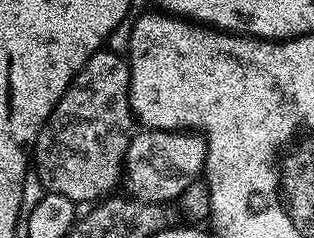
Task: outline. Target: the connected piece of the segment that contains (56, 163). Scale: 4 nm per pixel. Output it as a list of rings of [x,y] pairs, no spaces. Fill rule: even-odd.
[[[97,50],[93,56],[88,57],[88,61],[84,63],[82,71],[75,77],[75,84],[82,84],[82,86],[102,86],[104,84],[104,90],[112,90],[116,92],[118,90],[118,108],[110,108],[108,102],[116,102],[116,98],[112,100],[100,100],[102,104],[102,121],[96,116],[92,116],[94,122],[90,124],[82,124],[82,126],[74,126],[74,128],[68,128],[68,130],[58,130],[56,134],[41,134],[36,137],[34,145],[34,175],[40,180],[40,185],[44,187],[45,192],[53,192],[54,194],[60,194],[60,172],[62,166],[66,164],[66,154],[74,154],[74,186],[72,190],[65,194],[66,198],[70,198],[73,202],[81,202],[80,200],[92,200],[95,201],[96,195],[99,192],[104,192],[107,188],[112,188],[115,184],[118,184],[112,176],[100,176],[100,172],[107,170],[111,164],[119,165],[122,160],[121,145],[112,144],[105,150],[104,156],[96,157],[91,154],[86,155],[86,152],[78,152],[76,154],[76,148],[72,148],[72,142],[76,142],[74,138],[78,138],[78,142],[82,142],[82,147],[87,149],[92,146],[96,140],[96,133],[103,124],[103,127],[119,128],[120,130],[128,130],[133,127],[134,120],[126,120],[126,114],[130,111],[130,105],[128,103],[128,73],[130,69],[128,67],[127,59],[123,55],[117,54],[111,50]]]

